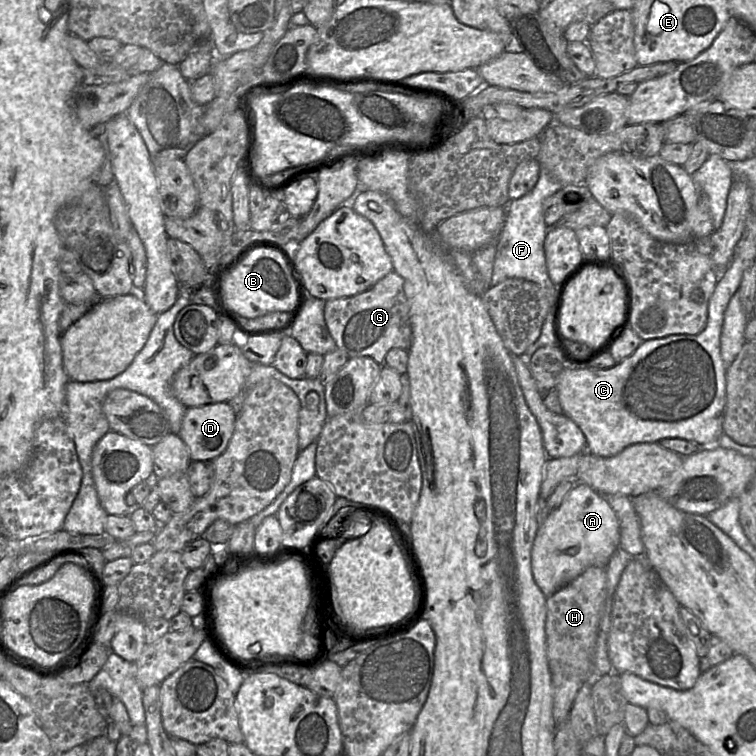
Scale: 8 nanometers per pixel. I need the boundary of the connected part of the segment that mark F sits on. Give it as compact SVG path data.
M540 167L540 175L533 190L521 198L510 200L502 231L496 241L491 286L508 278L521 278L539 284L546 289L556 289L551 281L544 252L544 241L548 227L544 220L543 201L558 191L562 185Z

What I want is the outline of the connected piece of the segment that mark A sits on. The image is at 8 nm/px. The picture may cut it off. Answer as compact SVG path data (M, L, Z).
M576 481L562 504L539 526L531 550L534 581L548 598L592 566L606 567L620 545L618 518L605 497Z

